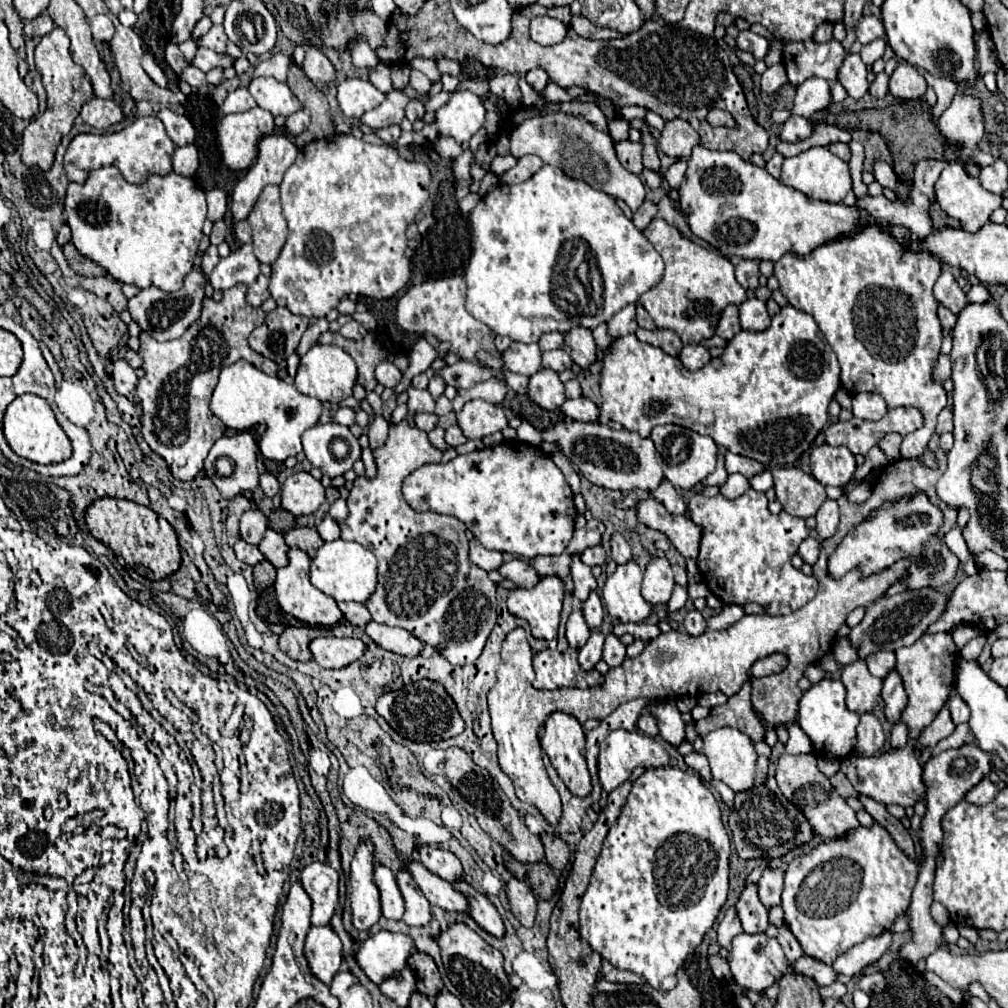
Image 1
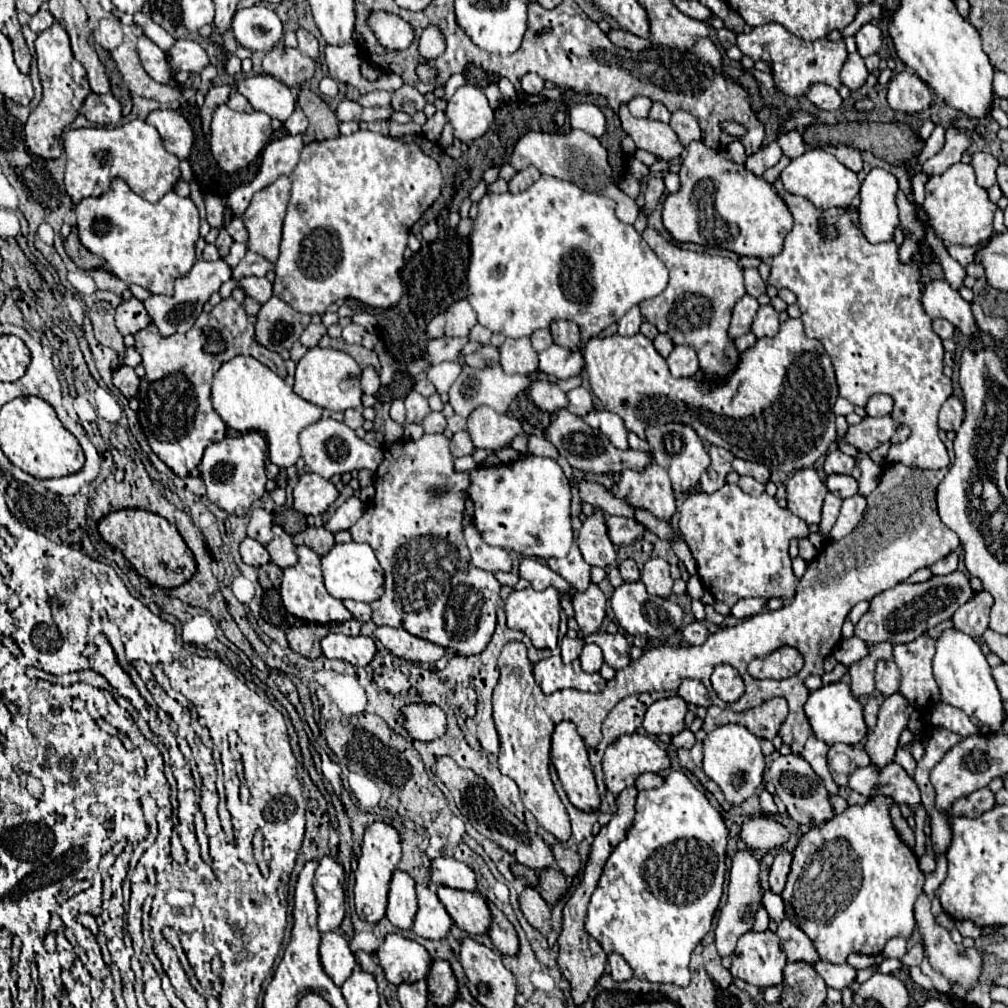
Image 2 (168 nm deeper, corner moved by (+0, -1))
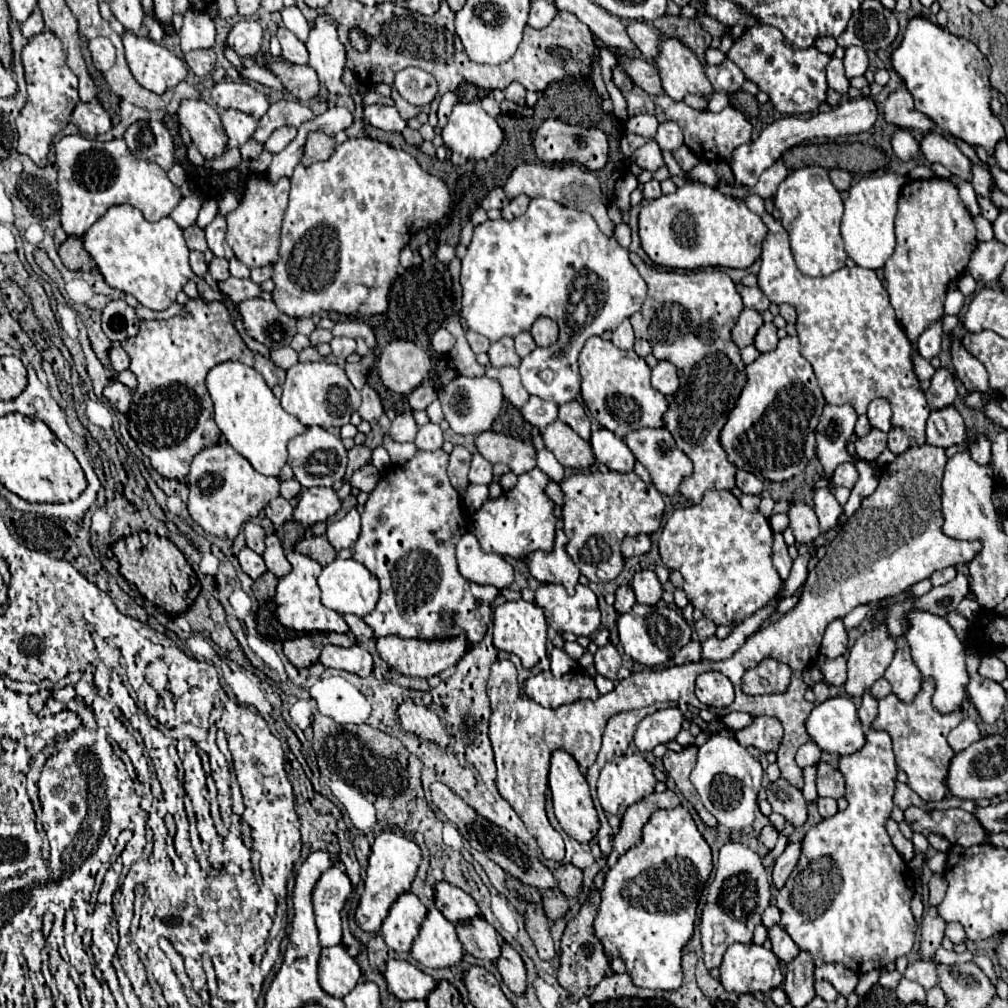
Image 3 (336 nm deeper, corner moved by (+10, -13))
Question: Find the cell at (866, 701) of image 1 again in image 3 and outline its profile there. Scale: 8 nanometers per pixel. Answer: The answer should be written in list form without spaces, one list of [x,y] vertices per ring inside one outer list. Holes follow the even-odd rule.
[[[884,624],[864,632],[848,654],[848,680],[846,692],[850,696],[862,696],[878,678],[884,676],[896,652],[896,640],[890,636]]]

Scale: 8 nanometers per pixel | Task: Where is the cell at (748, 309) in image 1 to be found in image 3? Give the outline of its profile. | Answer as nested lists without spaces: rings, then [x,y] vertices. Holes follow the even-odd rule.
[[[764,324],[762,330],[758,332],[758,338],[754,340],[754,346],[758,348],[758,352],[770,352],[778,346],[778,328],[774,324]]]

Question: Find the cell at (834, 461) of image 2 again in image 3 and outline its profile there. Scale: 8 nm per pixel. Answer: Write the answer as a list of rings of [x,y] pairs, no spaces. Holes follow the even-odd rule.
[[[846,462],[842,466],[838,466],[834,470],[834,476],[832,476],[832,484],[834,486],[846,486],[846,488],[852,488],[858,480],[858,470],[852,462]]]

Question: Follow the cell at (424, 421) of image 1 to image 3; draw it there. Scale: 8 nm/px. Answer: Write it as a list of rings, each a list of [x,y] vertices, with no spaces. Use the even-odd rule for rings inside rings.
[[[432,422],[422,426],[416,434],[416,446],[420,450],[438,450],[438,448],[442,448],[442,442],[444,442],[442,430],[438,424],[432,424]]]

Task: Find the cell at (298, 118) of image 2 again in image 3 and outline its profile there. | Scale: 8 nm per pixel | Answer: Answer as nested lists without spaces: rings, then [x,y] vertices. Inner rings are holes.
[[[282,126],[278,130],[274,130],[270,134],[270,138],[264,142],[264,148],[270,152],[270,154],[278,154],[280,150],[284,150],[292,140],[296,138],[296,128],[292,126]]]

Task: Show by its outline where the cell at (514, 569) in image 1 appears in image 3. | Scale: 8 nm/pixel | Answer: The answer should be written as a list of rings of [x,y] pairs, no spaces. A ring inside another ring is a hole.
[[[542,584],[536,590],[536,604],[558,632],[592,636],[600,626],[598,598],[588,586],[578,584],[574,596],[570,596],[560,584]]]

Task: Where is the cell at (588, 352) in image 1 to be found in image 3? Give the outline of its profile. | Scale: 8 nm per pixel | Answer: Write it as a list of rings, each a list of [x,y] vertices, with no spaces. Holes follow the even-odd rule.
[[[538,316],[530,328],[532,338],[538,346],[550,346],[558,340],[558,326],[554,320],[546,318],[546,316]]]

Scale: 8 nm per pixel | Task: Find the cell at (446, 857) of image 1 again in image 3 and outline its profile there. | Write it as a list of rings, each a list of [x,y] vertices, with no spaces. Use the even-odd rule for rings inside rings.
[[[438,882],[436,886],[436,902],[434,906],[450,920],[450,922],[466,922],[480,916],[480,910],[472,896],[448,882]]]

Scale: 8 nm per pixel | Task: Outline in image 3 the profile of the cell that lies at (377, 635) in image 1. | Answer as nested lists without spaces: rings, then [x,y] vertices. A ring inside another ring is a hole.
[[[382,636],[378,638],[378,652],[382,660],[396,672],[412,678],[432,678],[446,668],[454,666],[468,650],[468,640],[464,636],[442,638],[442,640],[424,640],[424,638],[402,638],[402,636]]]

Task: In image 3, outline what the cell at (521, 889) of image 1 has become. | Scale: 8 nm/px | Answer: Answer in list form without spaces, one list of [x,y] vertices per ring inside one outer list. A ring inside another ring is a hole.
[[[528,904],[524,918],[526,918],[526,930],[538,948],[538,956],[550,962],[556,956],[556,950],[554,950],[554,940],[550,936],[550,924],[542,906]]]

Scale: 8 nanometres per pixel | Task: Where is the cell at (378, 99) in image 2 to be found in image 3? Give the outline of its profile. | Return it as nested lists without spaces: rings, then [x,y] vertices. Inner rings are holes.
[[[374,104],[364,108],[364,118],[380,130],[390,130],[390,132],[402,132],[406,128],[406,122],[398,114],[394,106],[384,106],[384,104]]]

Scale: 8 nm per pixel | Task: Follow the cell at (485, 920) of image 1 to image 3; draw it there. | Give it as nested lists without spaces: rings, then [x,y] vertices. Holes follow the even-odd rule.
[[[502,944],[502,958],[498,958],[496,966],[498,966],[498,972],[502,974],[504,984],[516,996],[524,996],[524,992],[526,992],[526,966],[524,966],[520,954],[510,944]]]

